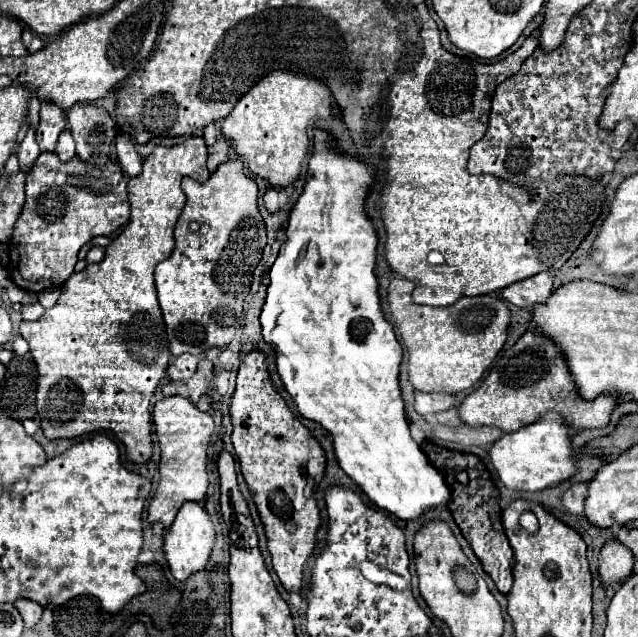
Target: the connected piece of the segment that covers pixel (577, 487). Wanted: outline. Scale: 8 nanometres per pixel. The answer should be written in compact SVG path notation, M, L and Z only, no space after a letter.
M573 483L561 497L561 503L563 507L569 511L569 513L575 513L575 515L581 515L583 513L583 499L587 495L587 485L585 483Z

